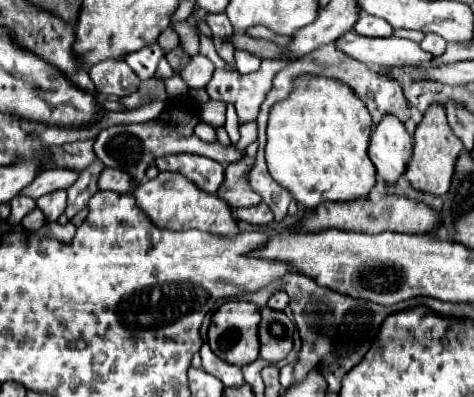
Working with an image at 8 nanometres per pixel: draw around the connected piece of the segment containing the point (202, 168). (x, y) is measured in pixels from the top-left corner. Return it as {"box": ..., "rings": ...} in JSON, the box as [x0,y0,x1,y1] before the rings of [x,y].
{"box":[155,153,225,193],"rings":[[[189,153],[167,155],[159,157],[155,163],[159,171],[177,171],[185,175],[205,193],[215,193],[223,183],[223,171],[225,171],[223,165],[201,155],[189,155]]]}

